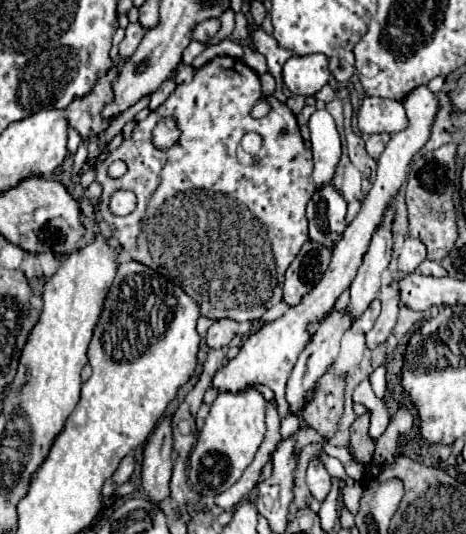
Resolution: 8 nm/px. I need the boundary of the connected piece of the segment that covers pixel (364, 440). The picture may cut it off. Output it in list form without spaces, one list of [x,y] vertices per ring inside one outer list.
[[[369,414],[359,416],[353,424],[351,424],[351,438],[349,438],[349,454],[355,462],[367,464],[373,460],[373,450],[375,450],[375,442],[369,436]]]

